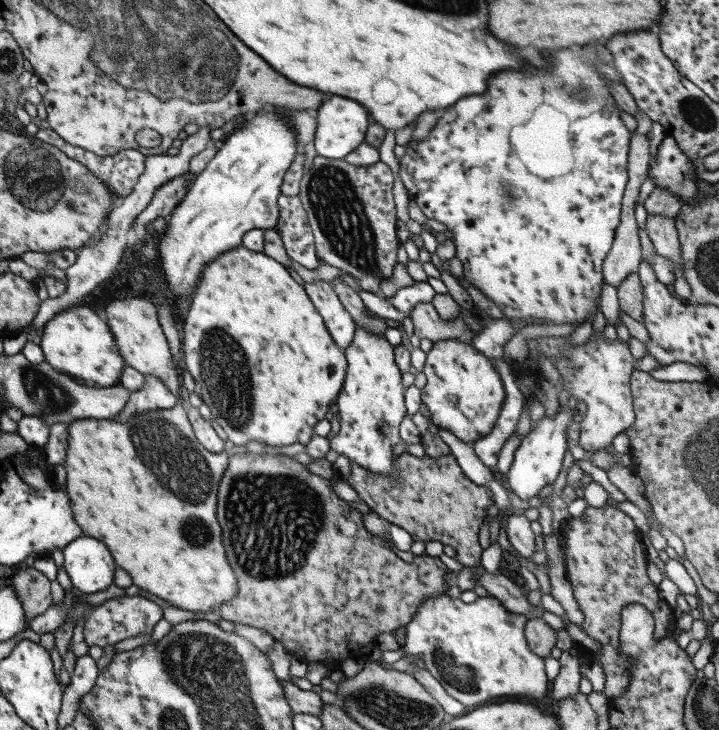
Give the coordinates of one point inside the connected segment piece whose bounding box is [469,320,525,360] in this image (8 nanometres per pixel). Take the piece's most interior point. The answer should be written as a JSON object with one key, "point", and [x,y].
{"point":[489,343]}

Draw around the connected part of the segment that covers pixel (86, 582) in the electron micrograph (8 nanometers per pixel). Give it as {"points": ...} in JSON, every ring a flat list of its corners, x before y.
{"points":[[79,536,71,540,63,550,63,570,67,572,75,590,93,594,105,590,115,572,115,560,107,552,107,546,91,536]]}

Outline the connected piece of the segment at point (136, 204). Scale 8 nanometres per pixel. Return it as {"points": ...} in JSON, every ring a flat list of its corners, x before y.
{"points":[[199,128,193,136,189,136,189,138,183,140,183,142,179,142,179,144,177,144,179,150,177,150,175,156,169,156,169,154,165,154,165,152,163,152,161,156,159,156,157,152,145,152,145,156,147,156,147,160,145,160,145,170,143,170,143,174,139,176,137,184,133,186,131,194,127,194,125,198,121,198,121,200,119,200,119,206,115,206,115,208,109,212,109,216,107,216,107,220,105,220,105,224,103,224,101,234,95,236,95,238,91,238,83,248,77,250,77,260,75,260,75,264,71,264,71,266,65,270,65,278,67,278,67,280,65,280,65,292,63,292,61,296,57,296,57,298,47,298,47,300,41,302,35,318,31,320,31,326,29,326,29,332,27,332,27,342,31,342,31,340,37,336,37,330,41,330,47,322,51,322,51,318,55,318,55,316,59,316,59,314,75,308,91,290,97,288,97,284,101,284,103,280,111,278,111,274,115,274,117,264,121,262,123,254,125,254,127,248,131,246,131,228,133,228,135,218,149,206,149,202,151,202,151,198,153,198,153,194,155,194,157,188,161,188,163,184,169,184,173,178,183,176,183,174,189,172,189,160,191,160,195,154,199,154,203,148,209,146,209,138,207,138,207,136,209,136,209,130,211,130,211,128]]}

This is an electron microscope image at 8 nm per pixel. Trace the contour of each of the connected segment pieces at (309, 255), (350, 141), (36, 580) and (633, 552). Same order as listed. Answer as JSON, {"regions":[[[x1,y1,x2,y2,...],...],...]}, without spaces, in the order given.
{"regions":[[[279,196,279,222,277,228,281,232,283,248,287,258,297,262,309,272,315,272,321,264,315,258,315,238,311,234,311,226,307,222,307,214,299,202,299,196]],[[325,96,325,100,315,110,317,110,317,128,313,132,313,144,315,144,317,156,329,158,329,160,343,160,359,144,365,142,367,128,369,128,367,110,357,100,341,98,341,96]],[[27,568,23,572,19,572,17,576,11,578,13,588,23,604,27,622,31,622,35,616,41,616,43,612,47,612,47,608,51,608,51,594,49,594,49,580,37,572,35,568]],[[605,504,603,508,587,506,581,518,571,518,565,526,565,576,573,588,573,598,579,602,583,612,583,632,599,640,603,652,593,656,603,668,605,702,621,700,627,692,633,676,631,656,619,650,619,630,621,630,621,610,629,604,641,604,651,612,655,620,653,638,655,642,665,638,675,628,675,608,671,608,657,594,657,584,647,576,647,558,641,552,641,538,631,518,625,516,617,506]]]}

